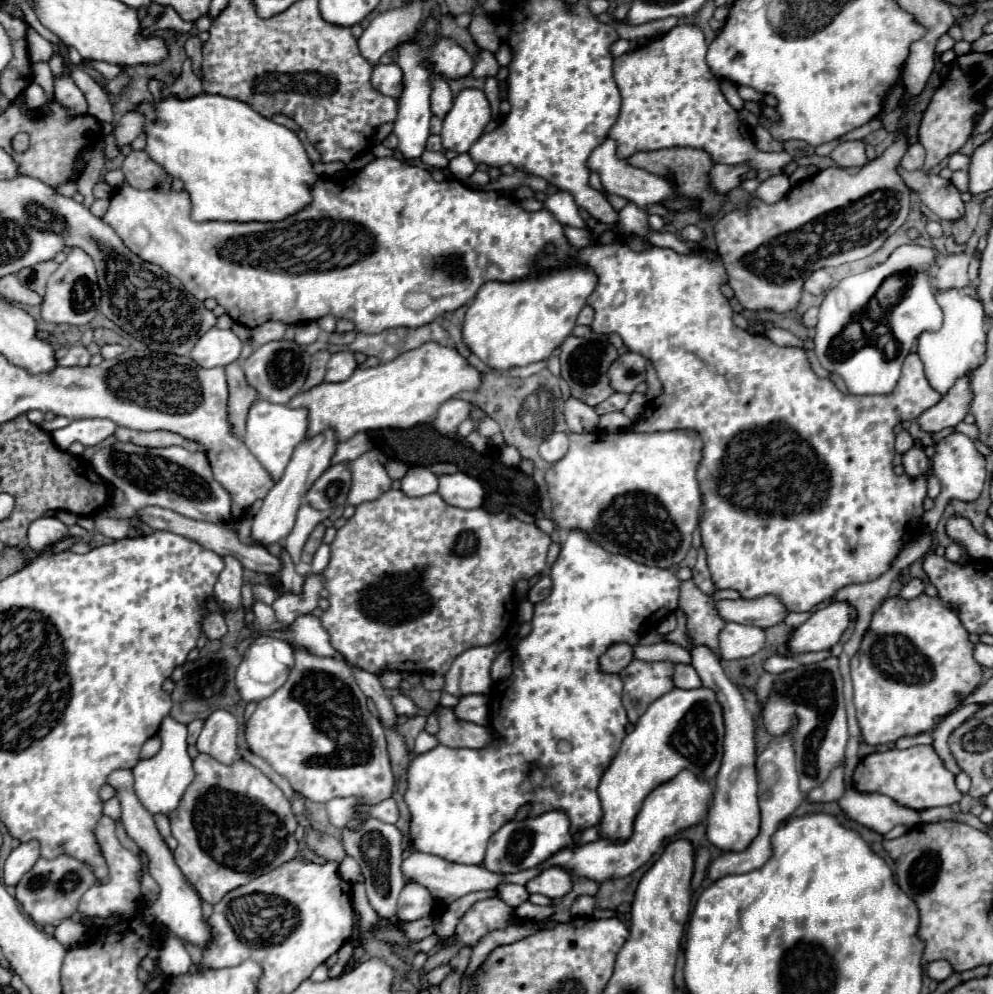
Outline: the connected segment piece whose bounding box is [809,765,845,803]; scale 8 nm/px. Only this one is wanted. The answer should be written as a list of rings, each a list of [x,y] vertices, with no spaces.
[[[837,765],[829,773],[829,777],[825,779],[825,783],[821,783],[821,787],[817,787],[817,789],[813,789],[809,793],[809,801],[815,801],[815,803],[817,801],[821,801],[821,803],[825,803],[825,801],[837,801],[843,795],[843,791],[845,791],[843,773],[845,773],[845,765]]]

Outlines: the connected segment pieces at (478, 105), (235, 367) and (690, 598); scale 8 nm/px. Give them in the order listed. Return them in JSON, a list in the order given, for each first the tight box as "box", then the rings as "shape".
[{"box":[443,89,491,153],"shape":[[[463,89],[453,101],[453,109],[443,119],[443,147],[467,153],[483,135],[489,119],[491,107],[485,93],[481,89]]]},{"box":[225,363,257,437],"shape":[[[231,363],[225,367],[227,383],[229,383],[229,419],[233,425],[233,433],[237,437],[245,435],[245,419],[249,415],[249,407],[257,401],[257,391],[249,387],[245,381],[243,369],[239,363]]]},{"box":[679,579,725,653],"shape":[[[689,579],[681,583],[679,607],[687,615],[687,635],[695,643],[707,645],[717,653],[717,635],[723,629],[725,621],[717,615],[713,607],[713,597],[699,591]]]}]

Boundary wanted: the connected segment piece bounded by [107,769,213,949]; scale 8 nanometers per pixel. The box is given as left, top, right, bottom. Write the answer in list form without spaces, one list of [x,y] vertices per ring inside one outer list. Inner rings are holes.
[[[117,769],[113,771],[109,777],[107,777],[107,783],[115,787],[117,791],[117,797],[121,801],[121,809],[123,809],[123,815],[121,815],[121,821],[123,821],[123,827],[127,831],[127,835],[141,847],[141,851],[147,853],[149,857],[149,875],[157,881],[159,885],[159,897],[157,901],[147,907],[143,911],[143,919],[145,923],[161,923],[167,927],[167,933],[189,943],[189,945],[195,945],[197,949],[205,949],[209,943],[211,943],[211,937],[213,937],[213,929],[209,927],[207,919],[203,917],[203,909],[201,909],[201,899],[197,897],[197,893],[185,883],[183,879],[183,873],[181,869],[177,867],[177,863],[173,861],[173,855],[169,851],[169,847],[165,845],[163,837],[159,835],[157,827],[155,827],[155,821],[153,821],[153,815],[149,811],[145,811],[145,807],[139,803],[139,799],[135,797],[133,793],[133,775],[129,769]]]

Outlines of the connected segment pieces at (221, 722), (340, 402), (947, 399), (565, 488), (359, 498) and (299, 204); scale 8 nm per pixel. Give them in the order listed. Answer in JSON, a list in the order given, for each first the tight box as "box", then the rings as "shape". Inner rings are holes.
[{"box":[197,711,243,763],"shape":[[[215,711],[197,739],[197,749],[211,755],[219,763],[235,763],[243,757],[237,747],[237,719],[227,711]]]},{"box":[289,341,483,441],"shape":[[[429,341],[417,349],[405,351],[389,363],[361,369],[341,383],[321,383],[307,393],[299,393],[289,401],[289,407],[309,409],[309,435],[333,427],[337,441],[345,441],[359,431],[373,429],[409,429],[427,423],[435,417],[437,407],[461,391],[477,391],[483,383],[483,373],[455,349]]]},{"box":[919,373,971,433],"shape":[[[967,373],[955,381],[955,385],[941,397],[939,403],[919,415],[921,429],[927,433],[935,433],[945,427],[955,427],[969,413],[971,401],[971,373]]]},{"box":[545,431,701,569],"shape":[[[695,431],[661,433],[569,433],[569,451],[563,459],[549,465],[545,473],[547,493],[553,505],[551,519],[557,529],[585,531],[589,539],[615,555],[627,555],[637,563],[669,569],[681,563],[691,547],[691,535],[697,529],[701,493],[695,471],[701,459],[701,439]]]},{"box":[347,451,391,505],"shape":[[[367,451],[361,457],[349,461],[349,471],[353,475],[353,483],[347,495],[349,505],[373,501],[381,493],[391,489],[391,477],[373,451]]]},{"box":[135,93,319,223],"shape":[[[207,93],[189,97],[189,99],[179,99],[177,95],[169,95],[169,97],[161,99],[161,101],[157,101],[157,103],[139,103],[135,107],[135,111],[145,115],[145,127],[143,127],[143,133],[147,135],[145,151],[149,153],[149,157],[155,163],[161,163],[161,167],[165,167],[167,175],[171,175],[173,179],[183,181],[185,191],[189,191],[189,197],[191,197],[191,203],[193,203],[191,215],[199,223],[203,223],[203,221],[281,221],[281,219],[301,211],[305,205],[311,203],[311,185],[319,179],[319,175],[313,173],[311,161],[309,161],[309,157],[307,157],[305,149],[303,149],[303,143],[299,141],[299,137],[293,131],[289,131],[287,127],[277,125],[275,121],[259,115],[247,103],[241,103],[239,99],[229,99],[225,95],[207,95]]]}]

